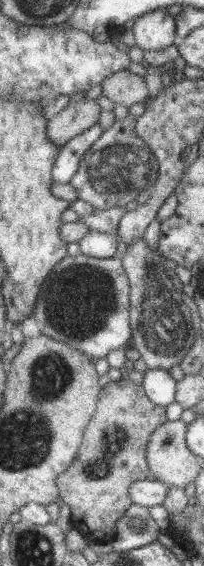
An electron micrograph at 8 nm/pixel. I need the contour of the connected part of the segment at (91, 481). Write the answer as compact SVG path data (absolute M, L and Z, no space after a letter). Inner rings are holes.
M128 378L109 381L100 388L95 413L83 432L83 442L77 448L77 456L71 466L55 478L58 497L69 507L70 524L88 540L109 542L115 534L117 520L132 505L128 488L135 480L142 480L149 475L145 450L151 432L166 422L165 408L157 406L147 399L142 386L134 384Z

